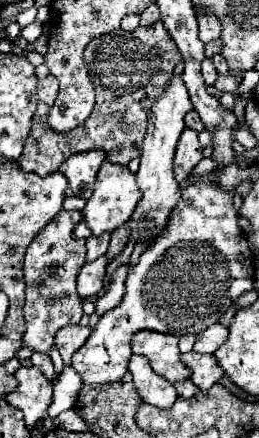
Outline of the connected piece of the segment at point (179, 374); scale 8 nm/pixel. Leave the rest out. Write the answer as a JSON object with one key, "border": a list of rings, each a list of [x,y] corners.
{"border":[[[139,331],[131,339],[133,353],[145,355],[151,361],[153,371],[169,379],[171,383],[189,379],[189,367],[181,363],[181,351],[177,347],[179,337],[157,331]]]}

